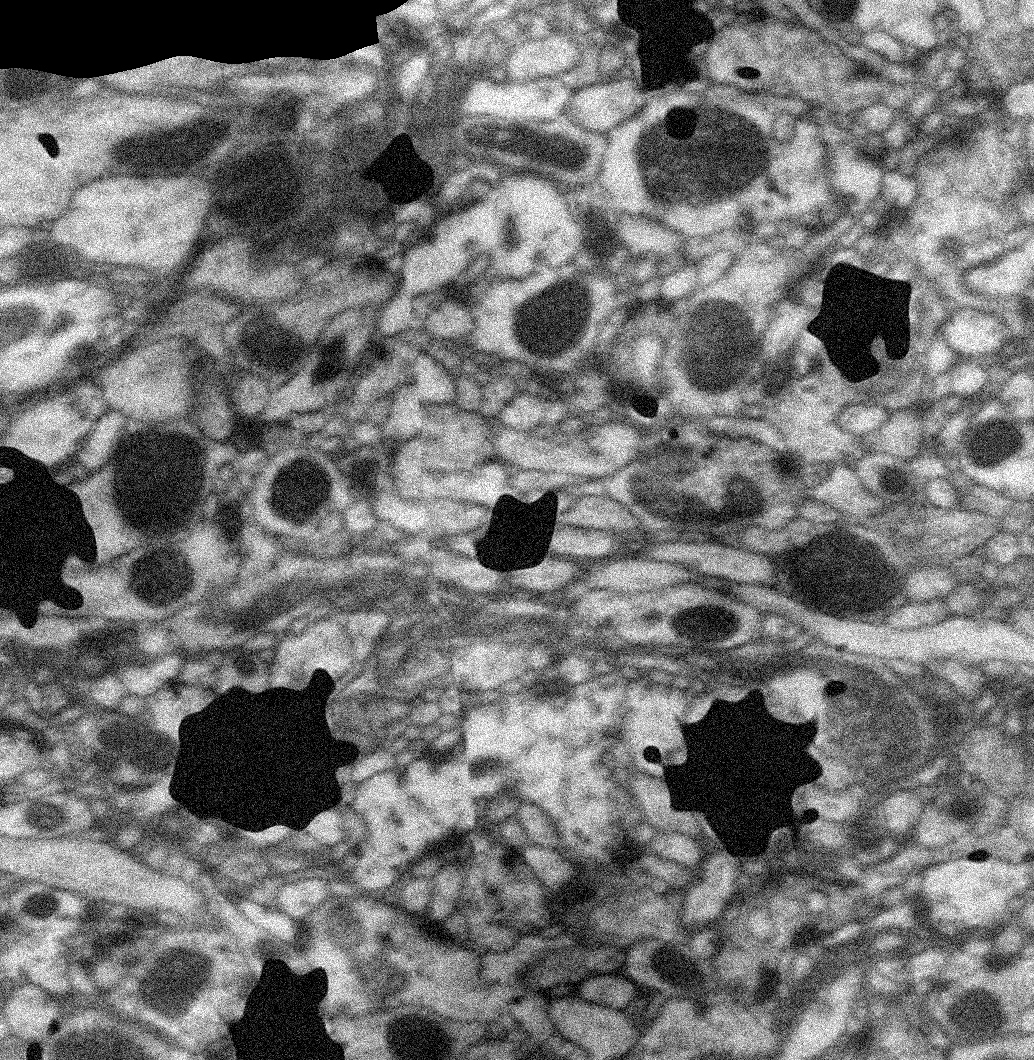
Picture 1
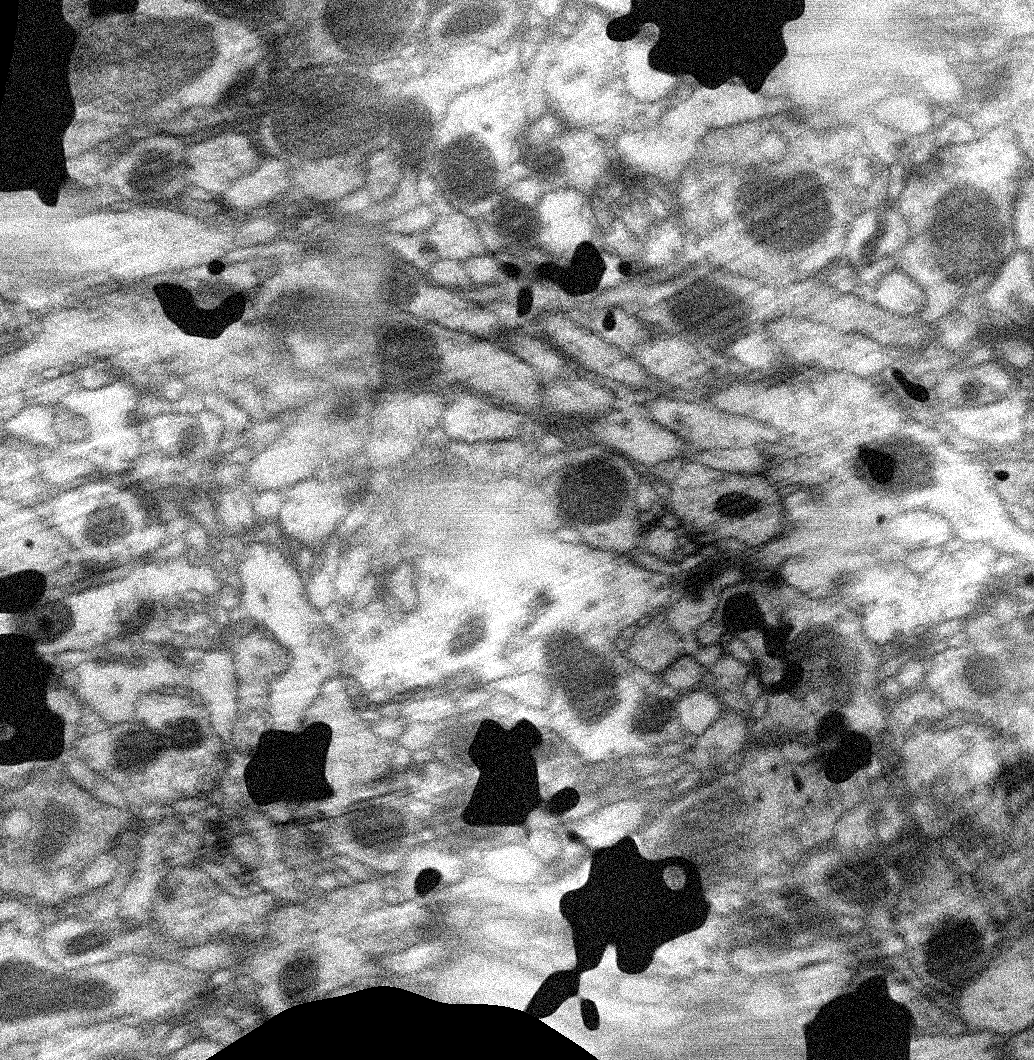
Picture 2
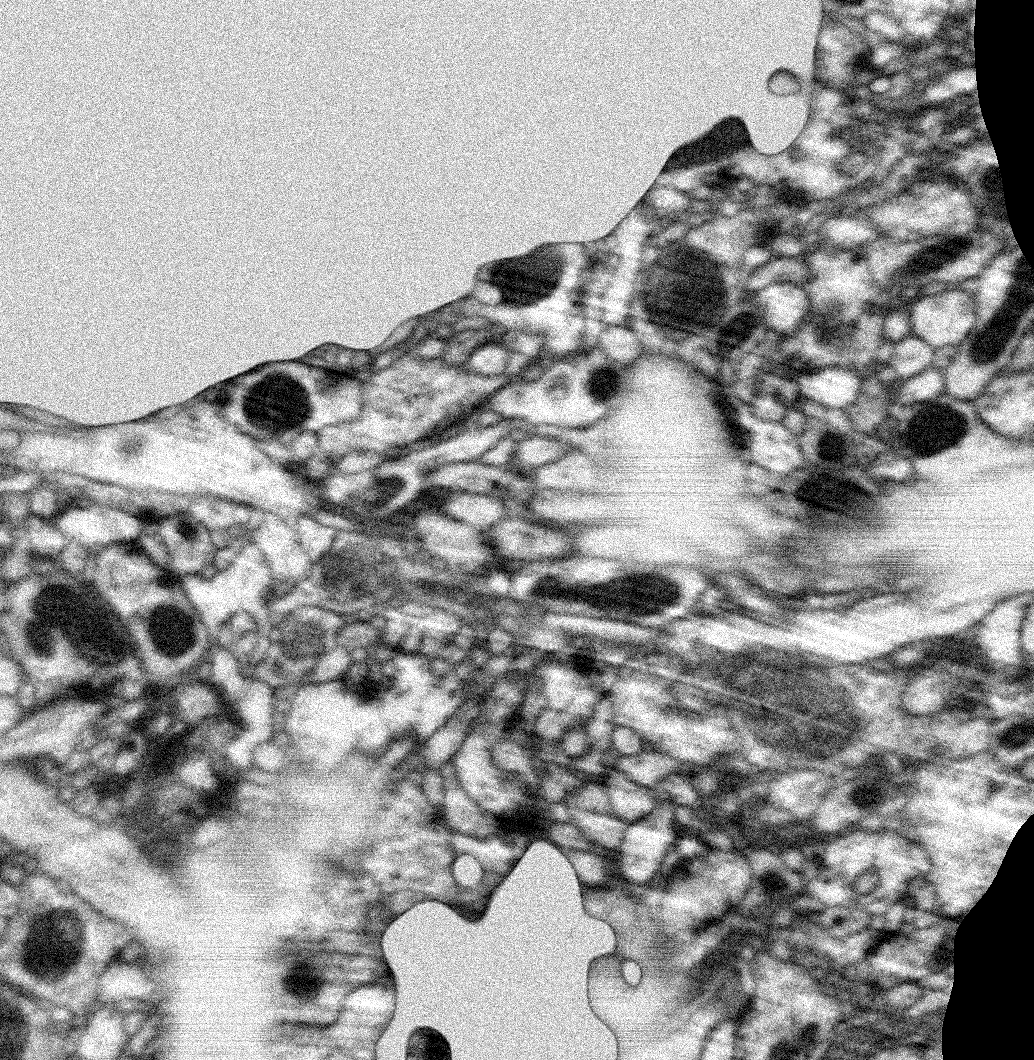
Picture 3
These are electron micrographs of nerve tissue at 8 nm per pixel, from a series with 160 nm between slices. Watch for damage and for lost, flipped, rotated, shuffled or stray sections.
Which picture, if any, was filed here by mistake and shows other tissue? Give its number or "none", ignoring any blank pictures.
none

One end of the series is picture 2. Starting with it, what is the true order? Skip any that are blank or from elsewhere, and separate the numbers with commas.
2, 1, 3

